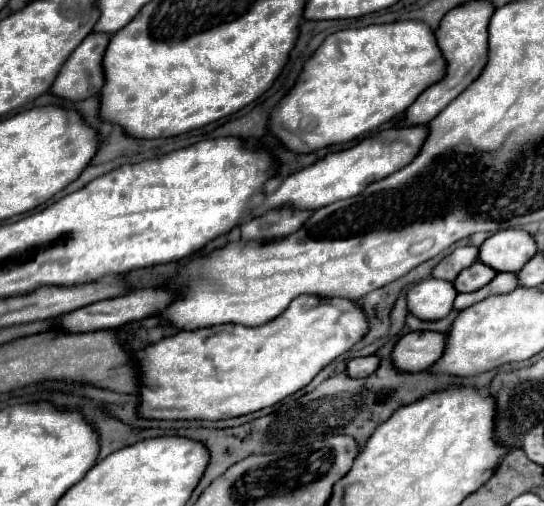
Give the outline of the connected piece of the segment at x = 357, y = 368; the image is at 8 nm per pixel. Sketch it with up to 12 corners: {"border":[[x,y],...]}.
{"border":[[377,355],[357,357],[347,363],[351,377],[367,377],[379,367]]}

